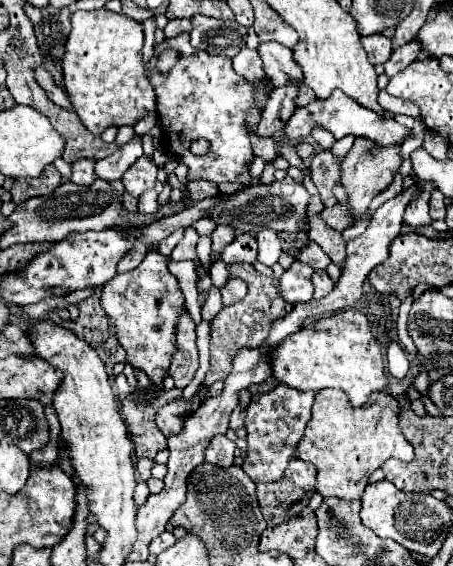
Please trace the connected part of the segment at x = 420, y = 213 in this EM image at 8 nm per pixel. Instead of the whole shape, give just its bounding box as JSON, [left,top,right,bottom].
[405,178,435,228]

